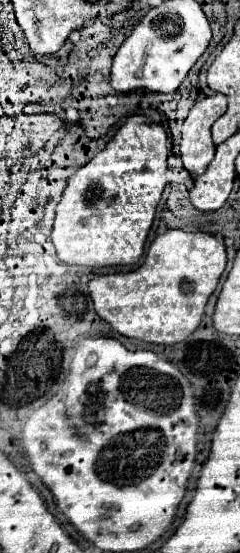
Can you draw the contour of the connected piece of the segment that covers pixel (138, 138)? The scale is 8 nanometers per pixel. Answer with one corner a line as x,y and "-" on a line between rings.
131,115
105,149
69,177
51,233
59,259
91,269
135,265
143,255
157,203
167,185
167,155
165,129
149,117

